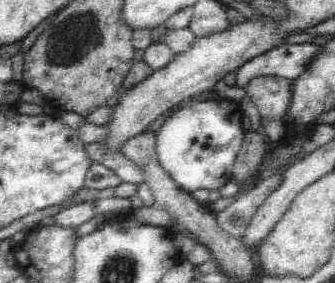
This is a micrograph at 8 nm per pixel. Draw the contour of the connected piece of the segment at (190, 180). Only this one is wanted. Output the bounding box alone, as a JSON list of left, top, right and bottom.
[156,98,244,191]

